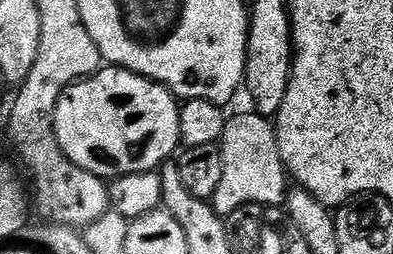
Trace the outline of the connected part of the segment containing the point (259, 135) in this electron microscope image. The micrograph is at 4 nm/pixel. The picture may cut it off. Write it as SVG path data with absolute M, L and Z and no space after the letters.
M257 113L249 114L250 115L231 114L226 120L226 128L224 129L224 133L222 134L220 140L222 156L224 157L224 174L220 181L219 187L216 188L216 193L214 194L214 198L212 200L212 206L214 212L223 217L231 215L232 213L236 213L236 209L244 209L244 205L256 205L258 203L264 209L270 209L270 207L281 208L283 204L285 204L286 196L288 194L288 186L286 187L286 183L288 184L288 176L286 174L286 167L284 164L282 164L282 158L280 157L280 149L278 148L278 138L276 137L276 133L274 132L274 123L271 122L271 120L265 115L260 115Z

